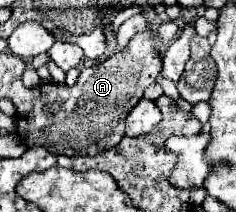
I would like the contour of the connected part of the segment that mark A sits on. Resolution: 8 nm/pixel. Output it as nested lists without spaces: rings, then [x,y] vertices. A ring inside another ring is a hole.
[[[138,32],[128,46],[122,52],[112,54],[104,62],[84,68],[80,72],[80,78],[74,86],[68,84],[40,84],[34,88],[24,88],[20,82],[16,82],[16,136],[26,146],[44,146],[52,154],[60,156],[98,156],[114,146],[124,138],[124,120],[130,114],[130,110],[138,104],[142,98],[142,92],[148,84],[156,80],[156,76],[162,70],[162,60],[156,48],[154,32]]]

